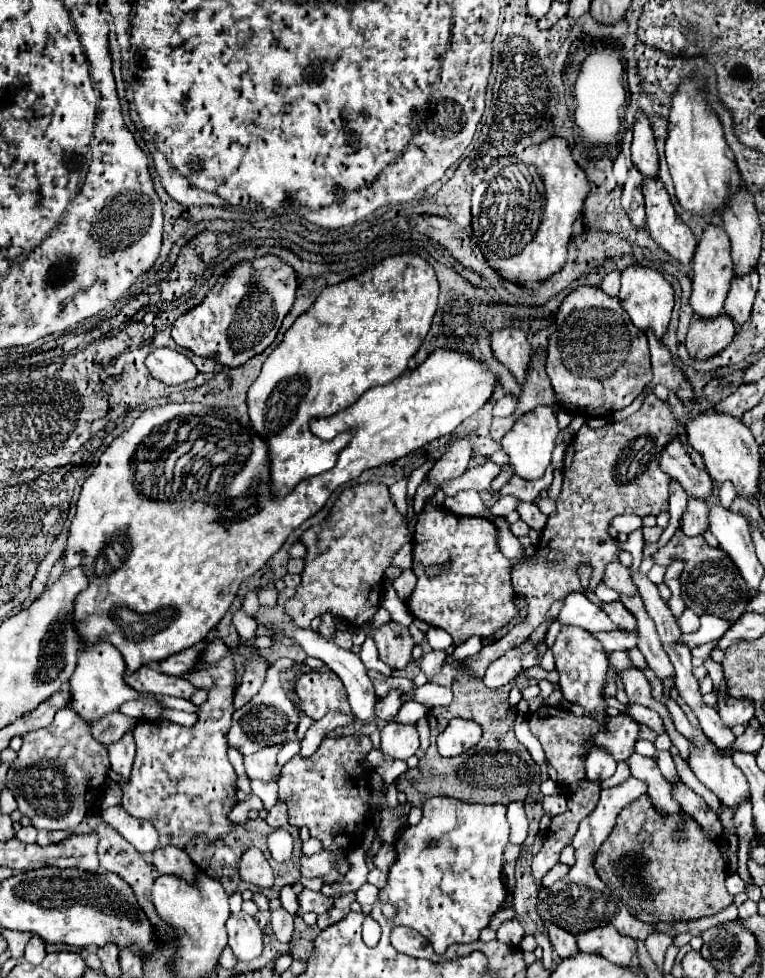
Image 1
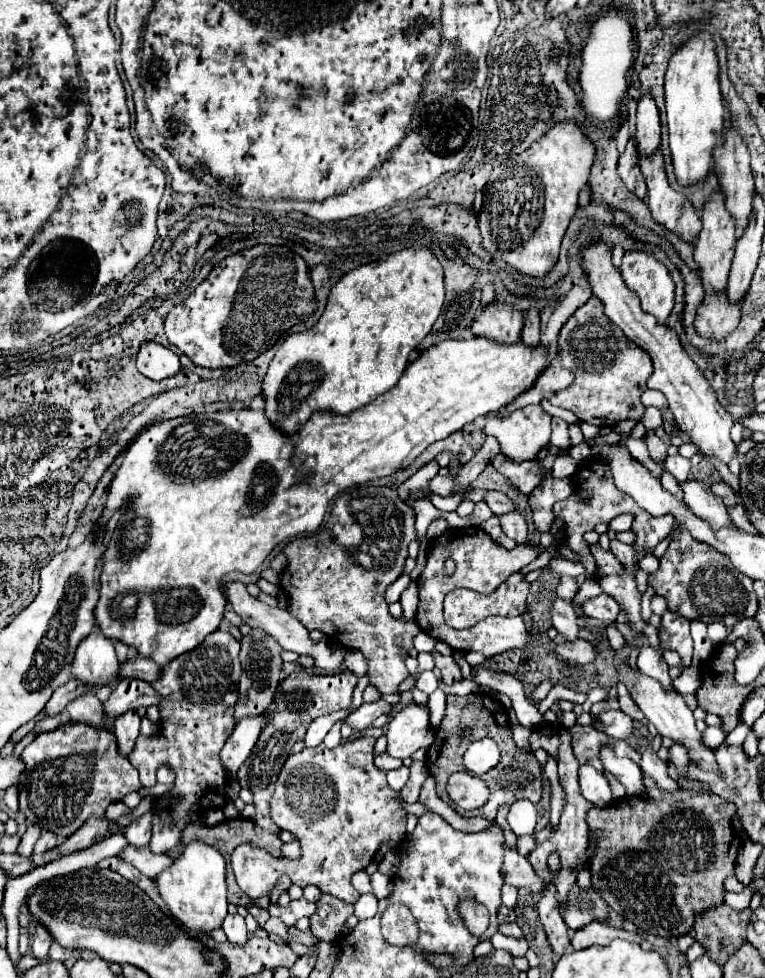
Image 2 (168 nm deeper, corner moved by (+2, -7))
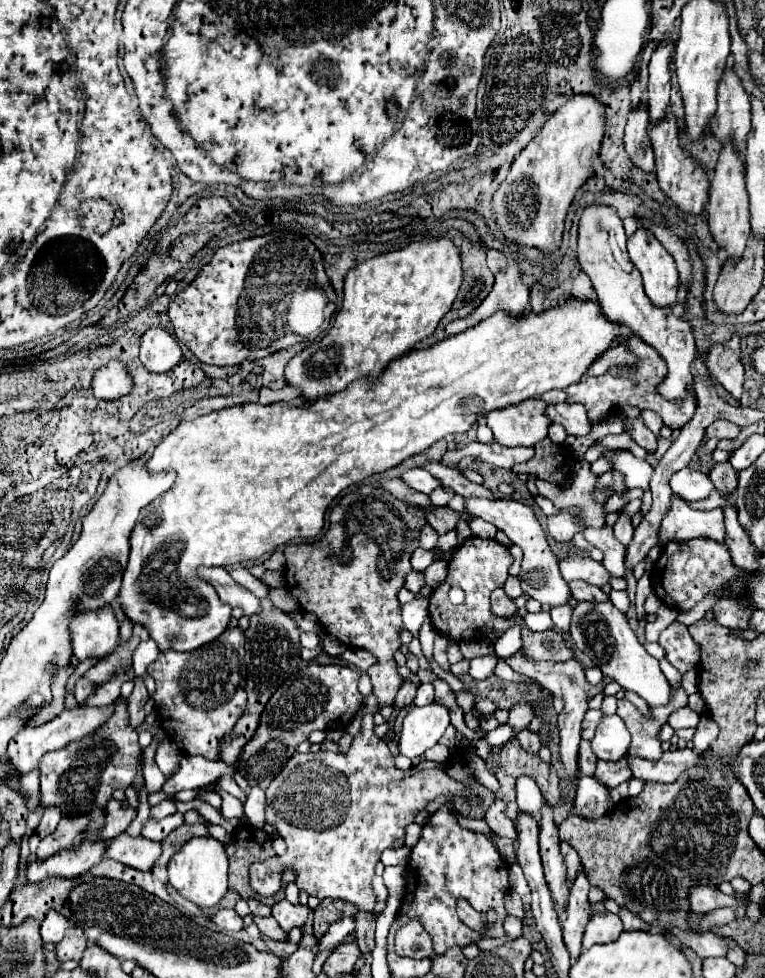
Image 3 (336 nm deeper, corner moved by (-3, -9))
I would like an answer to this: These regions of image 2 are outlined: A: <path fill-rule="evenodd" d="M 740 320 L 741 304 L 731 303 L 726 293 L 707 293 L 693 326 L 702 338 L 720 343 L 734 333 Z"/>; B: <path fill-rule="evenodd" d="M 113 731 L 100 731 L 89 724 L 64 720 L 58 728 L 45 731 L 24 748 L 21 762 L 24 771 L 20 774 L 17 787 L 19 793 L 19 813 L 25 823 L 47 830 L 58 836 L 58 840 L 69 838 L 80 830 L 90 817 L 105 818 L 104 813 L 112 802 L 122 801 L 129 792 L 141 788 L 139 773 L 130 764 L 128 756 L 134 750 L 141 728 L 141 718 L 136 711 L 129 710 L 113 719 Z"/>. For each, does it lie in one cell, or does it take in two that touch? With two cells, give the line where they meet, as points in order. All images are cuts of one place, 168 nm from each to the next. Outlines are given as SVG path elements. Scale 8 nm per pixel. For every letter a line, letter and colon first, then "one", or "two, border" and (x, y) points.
A: one
B: two, border (113, 731), (117, 750), (127, 758)

